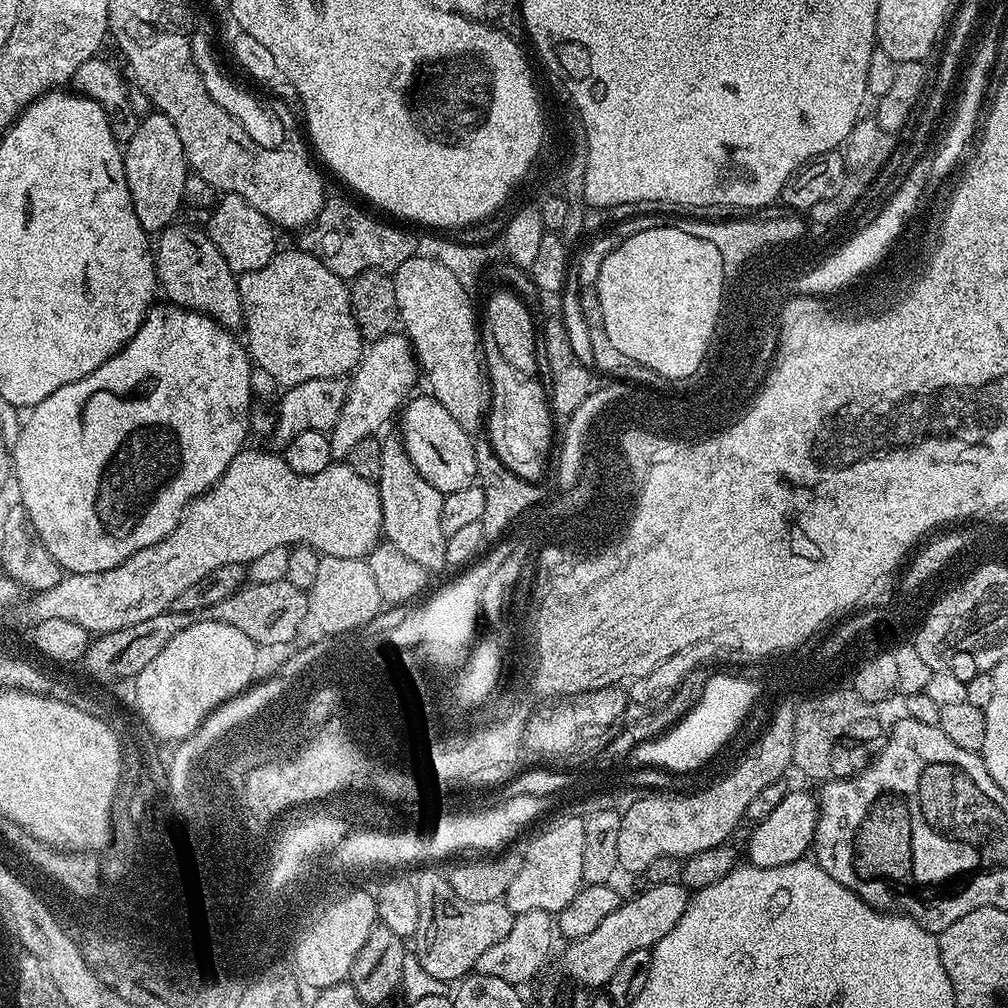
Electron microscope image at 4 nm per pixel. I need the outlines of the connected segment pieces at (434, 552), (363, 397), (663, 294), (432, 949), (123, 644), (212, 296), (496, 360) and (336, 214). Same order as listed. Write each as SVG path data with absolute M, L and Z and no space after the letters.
M399 435L385 439L382 443L382 474L378 481L380 501L384 514L383 535L402 554L414 558L414 562L422 560L440 560L446 558L446 542L442 530L442 502L445 493L440 492L410 462L410 454L404 448L403 439Z
M389 334L380 340L371 341L370 347L365 351L355 369L348 384L348 397L342 406L338 422L330 433L333 461L347 461L350 450L354 450L354 446L358 446L358 442L362 442L362 438L376 436L379 428L396 411L397 415L401 411L402 405L409 399L408 391L416 384L418 359L407 335L396 335Z
M678 226L642 230L642 234L627 236L604 259L602 270L598 275L598 302L602 306L602 322L606 322L606 338L610 338L614 350L628 352L628 356L633 356L636 360L644 360L644 364L649 364L652 368L660 368L660 372L666 373L667 376L681 376L681 374L692 372L692 368L696 368L696 360L700 360L700 352L704 352L704 340L708 340L708 335L712 333L712 320L716 320L716 312L720 304L720 282L724 277L722 256L718 252L718 246L703 241L702 238L686 234L686 230Z
M420 872L414 876L414 891L418 894L418 926L414 935L416 960L432 980L459 982L475 969L478 958L510 934L515 915L503 900L466 902L458 898L447 879L436 872Z
M288 579L278 582L249 583L240 588L230 598L196 611L169 610L145 622L122 630L101 633L88 647L84 666L100 682L110 684L122 680L132 680L154 660L158 653L183 630L196 626L198 622L225 622L237 626L260 648L272 645L292 644L304 622L311 615L311 601L305 589L298 588Z
M173 222L159 233L154 244L156 283L163 299L179 308L193 308L203 316L218 321L224 328L236 330L244 323L240 281L237 273L226 266L222 250L214 246L203 227Z
M485 339L484 362L488 370L488 382L492 385L492 407L488 410L486 436L496 457L511 475L524 480L539 481L548 468L548 455L552 452L552 420L554 409L549 393L535 379L535 375L519 372L502 358L498 342Z
M325 199L324 209L316 215L316 221L299 233L298 247L302 252L309 252L344 281L351 281L353 276L379 270L393 273L406 258L417 255L416 240L408 232L395 228L392 224L383 224L372 216L367 216L356 204L348 200Z

